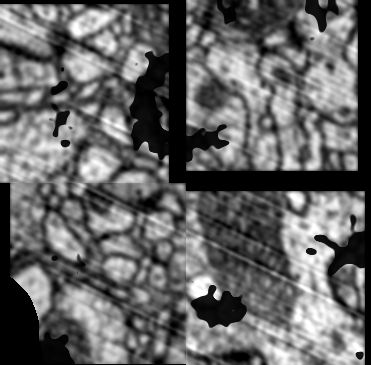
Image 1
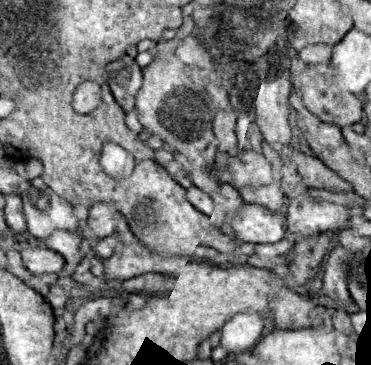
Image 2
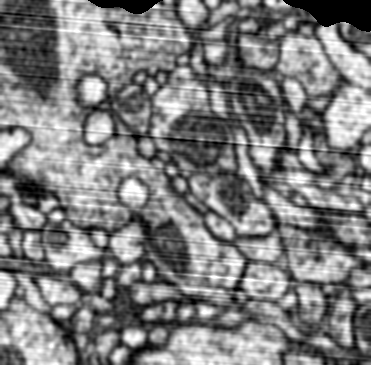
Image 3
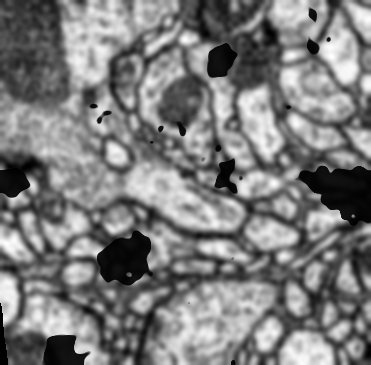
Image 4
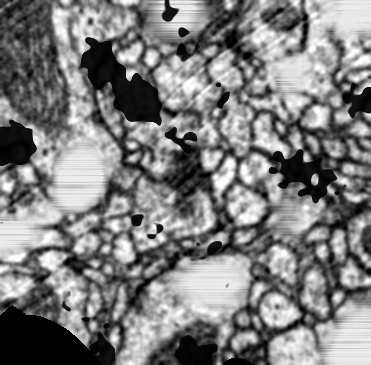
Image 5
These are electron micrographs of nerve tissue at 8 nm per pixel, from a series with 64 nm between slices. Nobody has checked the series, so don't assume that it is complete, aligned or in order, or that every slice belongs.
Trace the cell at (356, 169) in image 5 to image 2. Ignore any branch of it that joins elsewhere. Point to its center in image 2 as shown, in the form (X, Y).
(314, 172)

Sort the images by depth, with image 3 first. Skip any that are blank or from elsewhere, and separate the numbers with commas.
3, 2, 4, 1, 5

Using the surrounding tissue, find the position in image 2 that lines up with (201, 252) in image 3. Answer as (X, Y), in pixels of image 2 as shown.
(184, 227)

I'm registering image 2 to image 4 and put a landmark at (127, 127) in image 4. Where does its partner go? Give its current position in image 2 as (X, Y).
(127, 130)

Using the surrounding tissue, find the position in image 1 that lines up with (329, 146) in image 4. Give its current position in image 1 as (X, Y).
(346, 145)

